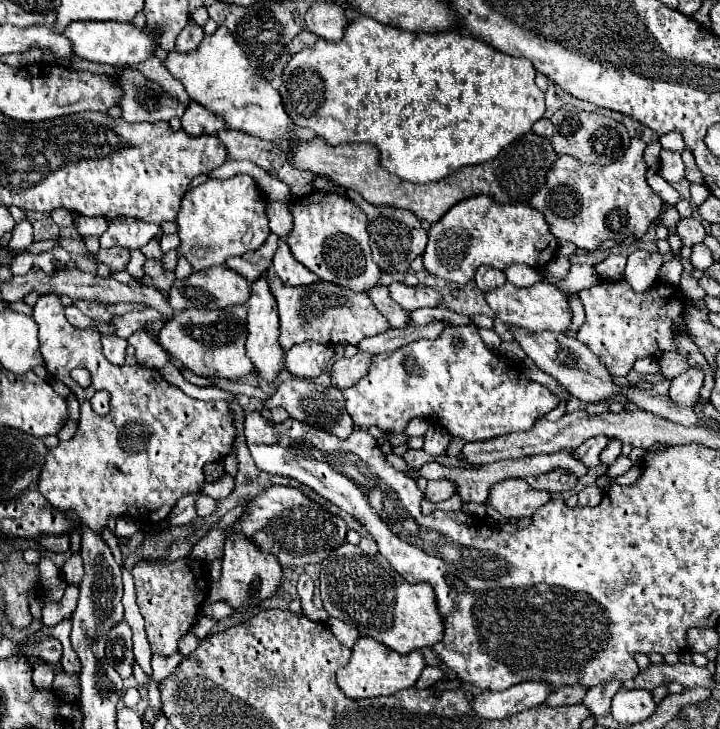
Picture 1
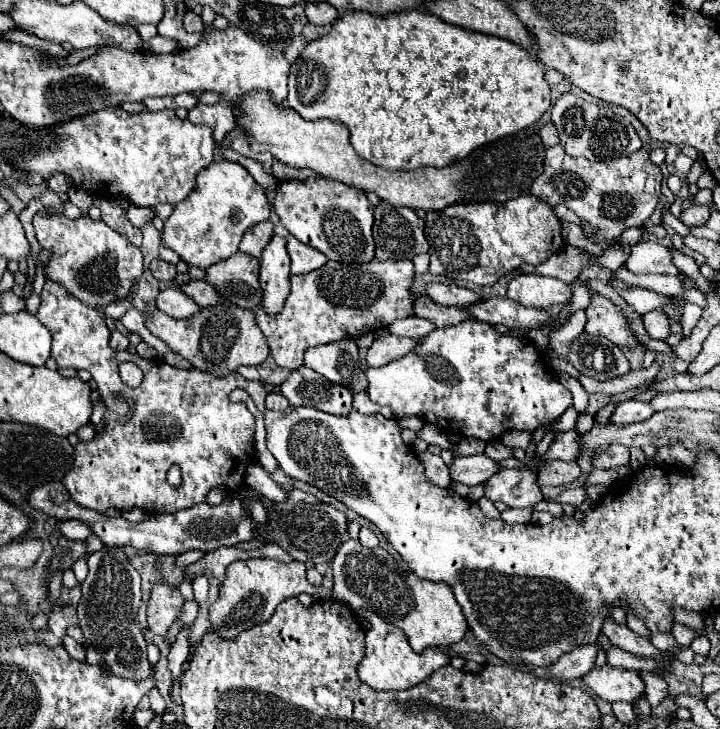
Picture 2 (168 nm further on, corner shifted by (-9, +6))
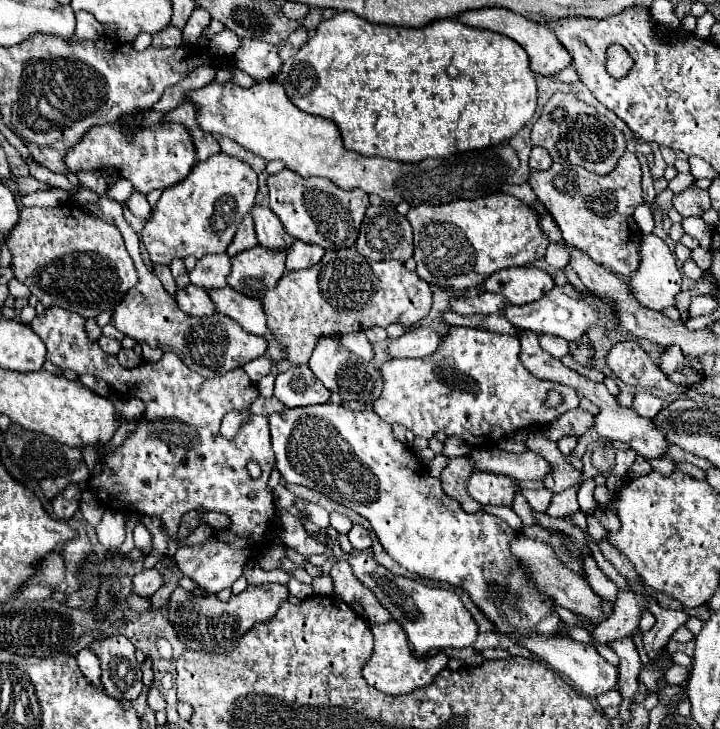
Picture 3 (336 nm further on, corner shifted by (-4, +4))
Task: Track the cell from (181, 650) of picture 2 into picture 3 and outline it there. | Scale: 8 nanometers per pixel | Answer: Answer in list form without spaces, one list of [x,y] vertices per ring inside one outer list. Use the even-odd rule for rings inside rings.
[[[154,685],[150,687],[148,692],[148,705],[150,705],[154,711],[164,711],[164,709],[166,709],[166,701]]]

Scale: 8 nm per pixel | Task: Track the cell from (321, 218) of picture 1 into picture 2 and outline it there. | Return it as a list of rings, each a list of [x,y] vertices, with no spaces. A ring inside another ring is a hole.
[[[311,177],[307,181],[281,181],[273,199],[273,209],[285,229],[301,243],[321,251],[337,263],[371,263],[375,259],[373,205],[365,193],[345,183]]]

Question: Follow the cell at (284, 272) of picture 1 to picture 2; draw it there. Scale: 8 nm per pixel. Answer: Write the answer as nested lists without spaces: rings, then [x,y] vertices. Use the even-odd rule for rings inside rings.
[[[287,237],[287,253],[291,259],[291,273],[311,273],[327,263],[327,257],[305,243],[299,243],[295,237]]]

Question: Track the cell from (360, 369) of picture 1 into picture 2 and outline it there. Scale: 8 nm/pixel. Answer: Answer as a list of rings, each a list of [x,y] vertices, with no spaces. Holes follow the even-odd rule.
[[[397,335],[377,337],[365,355],[365,363],[367,363],[367,367],[381,367],[385,363],[391,363],[391,361],[407,355],[407,351],[413,351],[415,345],[417,345],[415,339],[403,339]]]

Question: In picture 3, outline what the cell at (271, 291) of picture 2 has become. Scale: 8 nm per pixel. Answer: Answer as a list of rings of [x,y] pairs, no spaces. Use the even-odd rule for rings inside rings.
[[[254,205],[250,211],[254,223],[256,223],[256,233],[258,233],[258,243],[266,245],[268,249],[282,249],[288,241],[286,241],[286,231],[280,223],[280,219],[276,217],[276,213],[272,213],[272,209],[268,209],[266,205]]]

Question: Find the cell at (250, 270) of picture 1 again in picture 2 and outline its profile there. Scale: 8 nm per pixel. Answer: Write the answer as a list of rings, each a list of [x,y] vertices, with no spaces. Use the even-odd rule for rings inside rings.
[[[271,221],[261,223],[259,227],[253,227],[251,231],[247,231],[247,235],[239,245],[239,251],[251,257],[261,257],[263,249],[269,245],[273,235],[275,235],[275,225]]]

